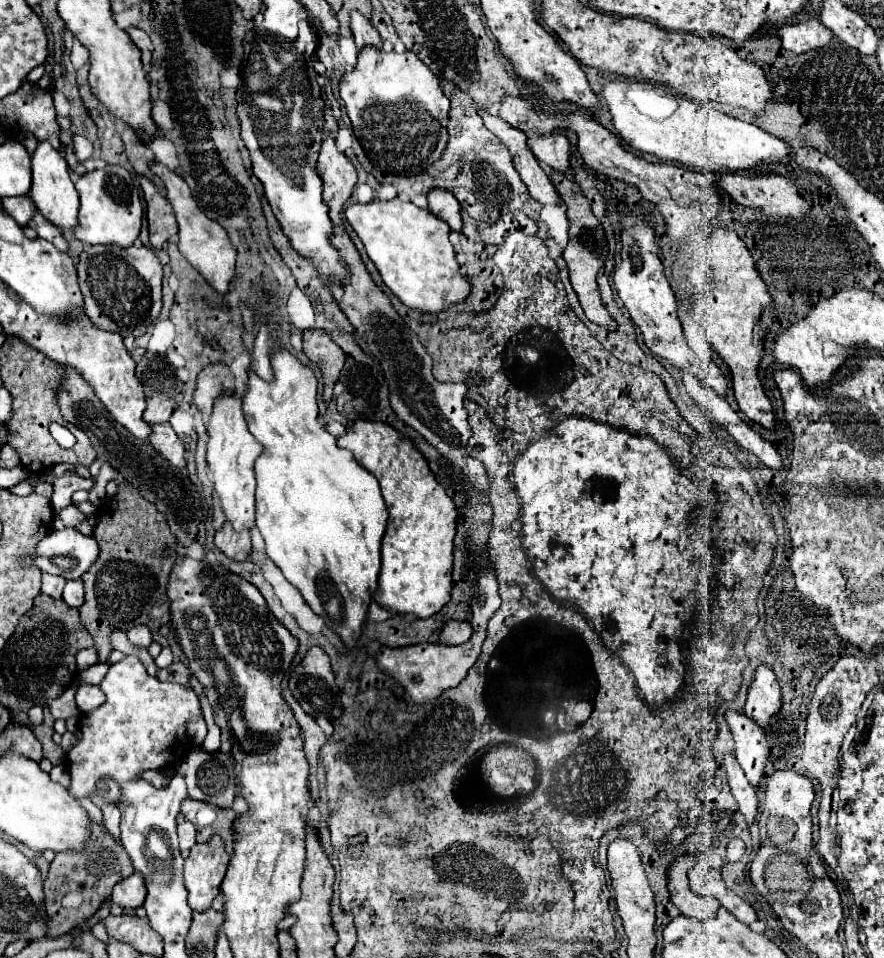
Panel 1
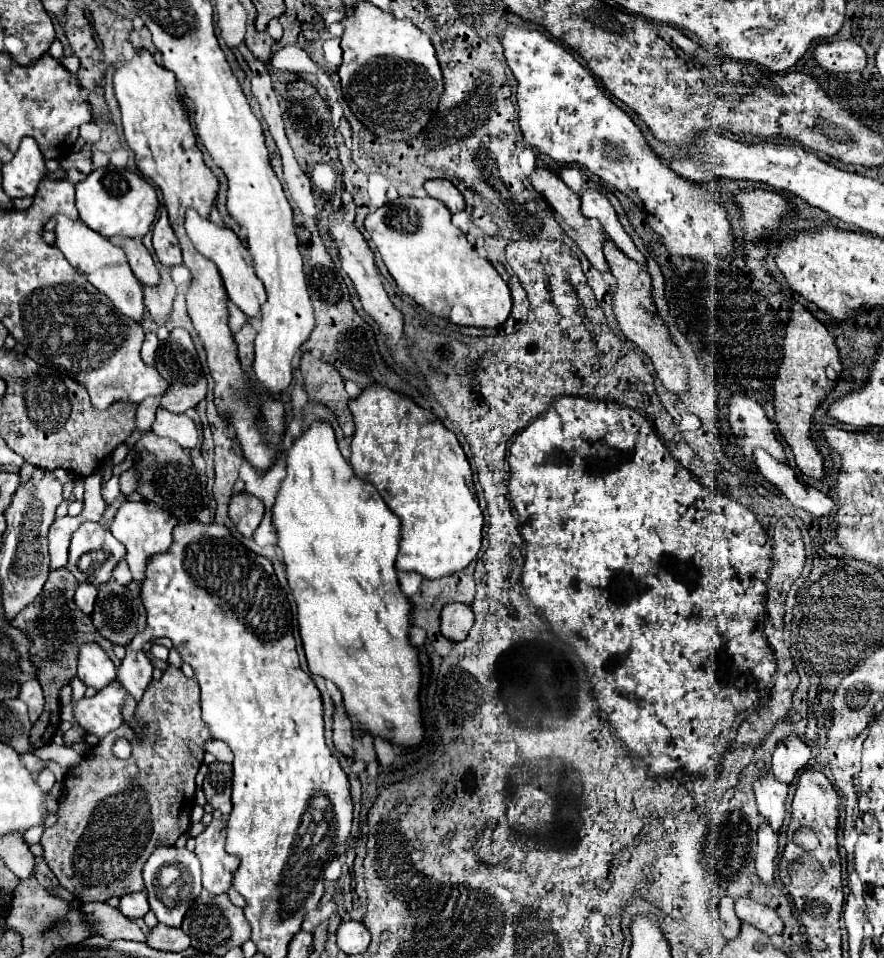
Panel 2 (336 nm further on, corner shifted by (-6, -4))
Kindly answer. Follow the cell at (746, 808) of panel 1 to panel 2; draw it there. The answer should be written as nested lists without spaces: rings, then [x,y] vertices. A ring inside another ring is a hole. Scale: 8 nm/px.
[[[764,821],[758,831],[758,855],[756,855],[756,871],[766,885],[774,885],[774,869],[778,859],[778,837]]]

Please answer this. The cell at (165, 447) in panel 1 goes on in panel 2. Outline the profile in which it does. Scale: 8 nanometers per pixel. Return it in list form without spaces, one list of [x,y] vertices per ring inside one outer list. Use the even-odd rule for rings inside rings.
[[[158,407],[152,431],[158,433],[158,437],[170,437],[180,447],[186,447],[186,449],[192,449],[198,443],[198,429],[186,413],[176,415]]]

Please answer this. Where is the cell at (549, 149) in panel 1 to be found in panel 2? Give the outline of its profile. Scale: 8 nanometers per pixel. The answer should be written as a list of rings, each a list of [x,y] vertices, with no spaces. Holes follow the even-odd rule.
[[[588,189],[588,191],[584,191],[584,195],[580,197],[580,201],[582,201],[582,215],[584,215],[586,219],[592,219],[592,217],[598,219],[598,221],[602,223],[602,227],[604,227],[608,239],[610,239],[626,257],[634,259],[634,261],[640,263],[640,265],[646,265],[644,255],[642,255],[642,253],[638,251],[638,247],[634,245],[632,237],[624,231],[624,227],[622,227],[622,223],[618,221],[618,215],[616,215],[612,203],[610,203],[602,193],[598,193],[598,191],[594,191],[594,189]]]

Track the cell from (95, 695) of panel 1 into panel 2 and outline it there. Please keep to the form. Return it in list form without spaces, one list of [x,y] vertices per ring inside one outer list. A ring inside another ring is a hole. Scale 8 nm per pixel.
[[[98,643],[82,645],[78,653],[78,677],[98,691],[116,679],[116,667]]]

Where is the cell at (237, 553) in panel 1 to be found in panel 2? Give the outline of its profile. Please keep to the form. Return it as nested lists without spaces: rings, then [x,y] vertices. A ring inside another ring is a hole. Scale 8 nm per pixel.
[[[246,491],[232,495],[232,499],[230,499],[230,519],[234,521],[236,529],[244,537],[252,537],[252,533],[260,525],[262,517],[264,517],[262,499],[254,497]]]

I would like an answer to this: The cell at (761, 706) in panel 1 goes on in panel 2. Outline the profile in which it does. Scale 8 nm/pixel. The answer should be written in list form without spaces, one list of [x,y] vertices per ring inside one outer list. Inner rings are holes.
[[[790,735],[784,743],[780,743],[772,755],[774,777],[786,785],[790,785],[798,775],[798,771],[806,769],[808,763],[810,763],[810,747],[796,735]]]

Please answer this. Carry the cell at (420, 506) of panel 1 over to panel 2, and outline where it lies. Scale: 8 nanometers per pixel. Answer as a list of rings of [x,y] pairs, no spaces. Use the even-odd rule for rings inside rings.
[[[370,385],[370,389],[364,389],[356,399],[350,399],[348,407],[356,425],[350,459],[354,473],[358,479],[376,487],[386,505],[402,523],[396,567],[400,571],[416,571],[428,579],[462,571],[480,551],[484,515],[478,505],[470,463],[456,435],[448,431],[434,413],[416,405],[412,397],[386,389],[384,385]]]

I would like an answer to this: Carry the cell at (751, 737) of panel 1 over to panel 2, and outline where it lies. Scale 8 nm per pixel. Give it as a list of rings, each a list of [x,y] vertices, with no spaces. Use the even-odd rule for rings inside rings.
[[[766,775],[754,781],[754,793],[760,815],[770,823],[774,833],[780,833],[784,817],[786,817],[786,795],[788,787],[776,781],[772,775]]]

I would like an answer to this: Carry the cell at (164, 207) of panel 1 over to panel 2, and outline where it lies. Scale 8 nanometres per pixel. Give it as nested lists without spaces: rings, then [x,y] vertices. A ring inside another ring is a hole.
[[[166,211],[160,213],[160,219],[158,219],[158,223],[154,225],[152,245],[154,245],[154,251],[156,251],[158,261],[160,261],[164,267],[182,265],[182,251],[180,251],[180,245],[178,245],[176,235],[174,235],[174,231],[172,231],[172,227],[170,227],[170,221],[168,221]]]

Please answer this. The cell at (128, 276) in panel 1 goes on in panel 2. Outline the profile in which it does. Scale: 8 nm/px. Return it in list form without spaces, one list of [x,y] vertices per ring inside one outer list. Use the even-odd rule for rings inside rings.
[[[112,237],[110,239],[114,245],[122,247],[126,257],[128,257],[128,263],[134,271],[134,275],[138,277],[138,281],[142,285],[158,285],[158,271],[156,271],[156,265],[152,261],[152,255],[148,253],[148,249],[142,245],[140,239],[130,239],[130,237]]]

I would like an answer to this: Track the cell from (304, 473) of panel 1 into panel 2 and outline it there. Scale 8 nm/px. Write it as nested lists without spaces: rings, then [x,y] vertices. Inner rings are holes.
[[[312,423],[290,447],[286,463],[288,475],[276,495],[274,523],[278,529],[278,547],[284,553],[288,569],[288,583],[298,603],[298,627],[308,667],[314,675],[334,681],[342,691],[346,713],[350,713],[350,721],[354,721],[358,729],[366,729],[374,739],[380,737],[402,749],[416,749],[424,743],[424,723],[418,701],[422,667],[420,651],[408,637],[412,603],[402,593],[394,569],[400,519],[388,509],[370,483],[354,475],[340,455],[334,431],[328,423]]]

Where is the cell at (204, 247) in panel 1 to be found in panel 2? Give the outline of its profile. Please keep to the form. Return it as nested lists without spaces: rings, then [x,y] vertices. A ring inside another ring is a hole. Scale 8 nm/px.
[[[188,209],[188,213],[186,213],[186,233],[188,233],[190,241],[194,243],[194,247],[218,267],[230,301],[246,317],[260,319],[260,307],[262,307],[262,301],[266,301],[266,289],[264,289],[262,281],[258,281],[258,277],[254,277],[254,265],[250,265],[250,251],[236,237],[236,233],[230,229],[216,227],[212,221],[202,219],[194,209]]]

